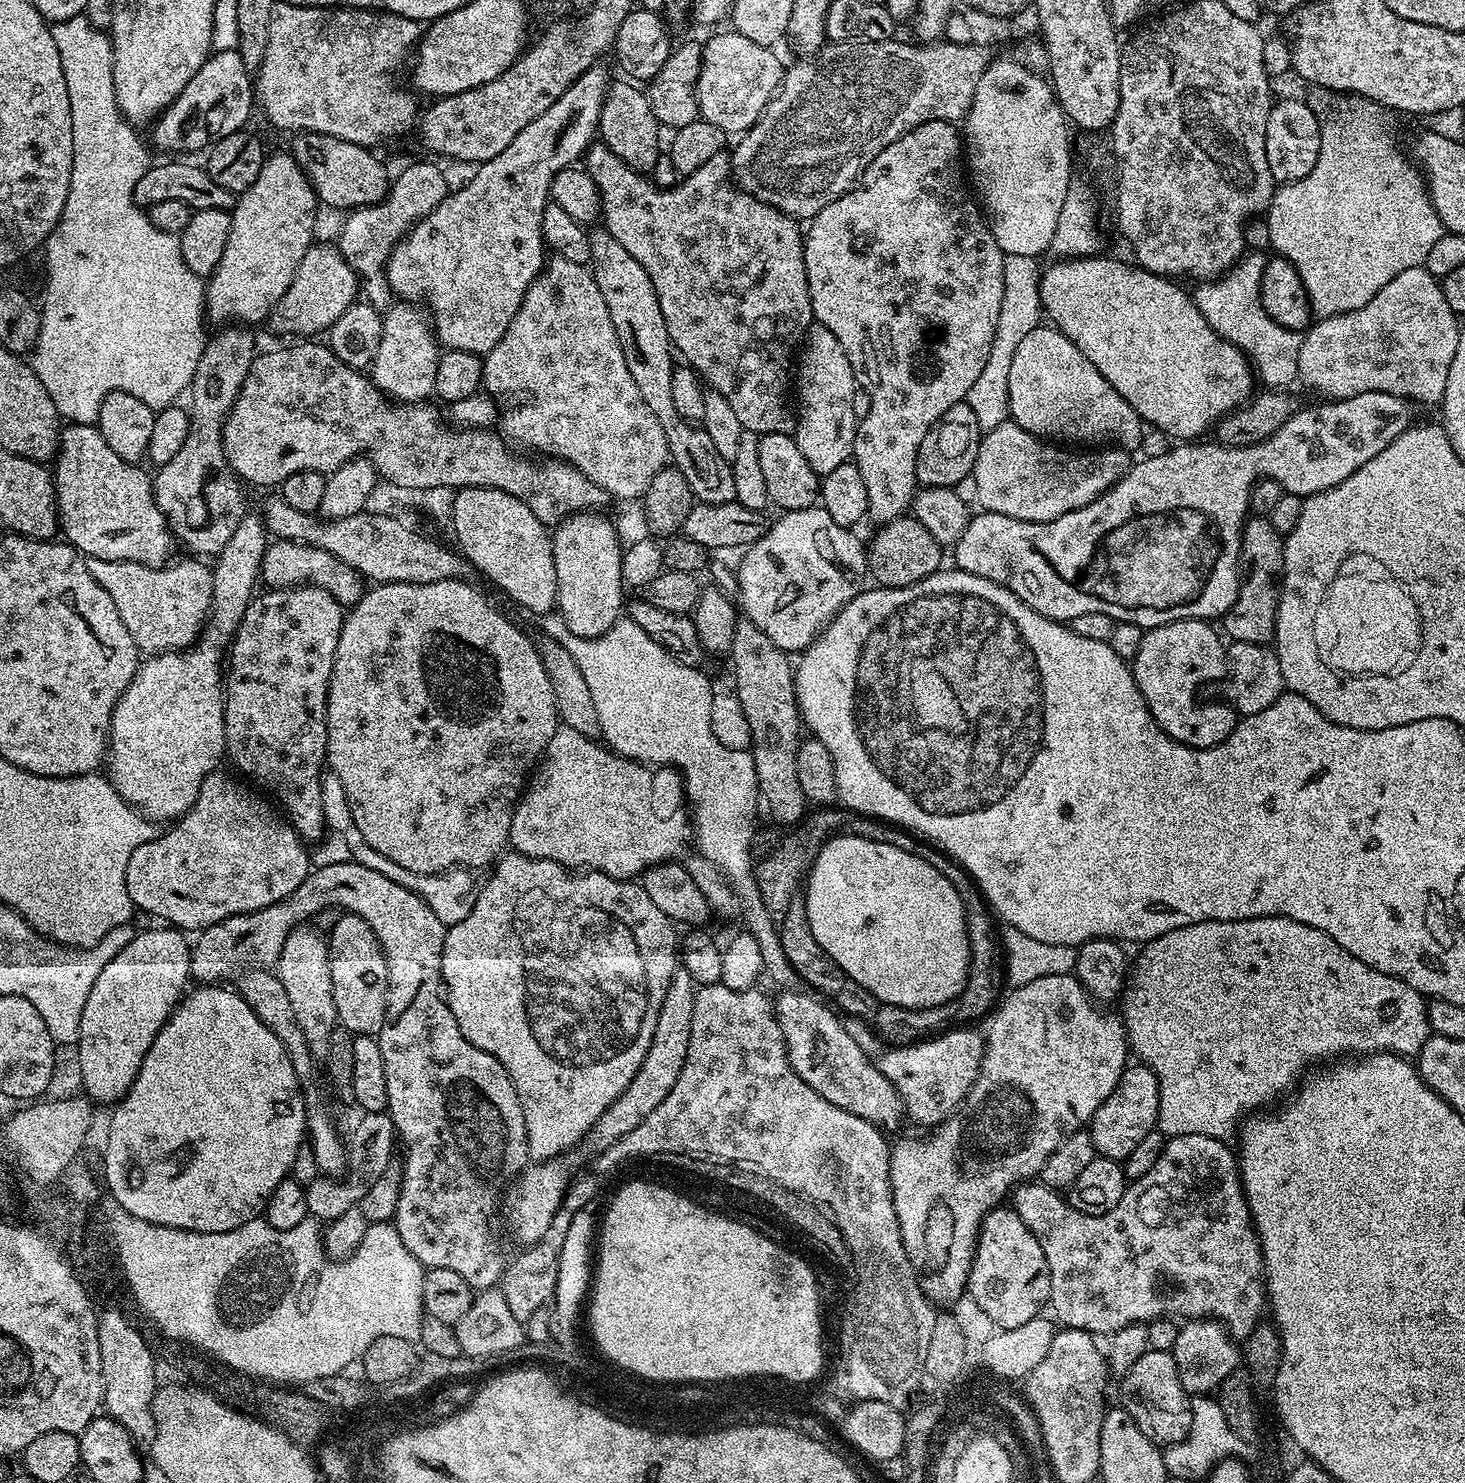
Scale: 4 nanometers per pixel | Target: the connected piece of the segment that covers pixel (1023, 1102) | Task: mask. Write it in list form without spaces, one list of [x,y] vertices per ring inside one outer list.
[[[1075,975],[1034,978],[1034,982],[1026,982],[1026,986],[1021,988],[1012,988],[1009,993],[1009,996],[1007,993],[999,1001],[998,1007],[991,1013],[990,1019],[987,1021],[987,1024],[989,1023],[988,1032],[986,1031],[984,1057],[982,1058],[980,1073],[970,1086],[970,1090],[964,1101],[960,1103],[959,1108],[955,1112],[951,1112],[941,1124],[935,1125],[929,1131],[932,1132],[929,1136],[924,1136],[921,1140],[896,1140],[890,1148],[891,1152],[954,1152],[954,1166],[958,1168],[958,1172],[966,1178],[972,1178],[972,1180],[976,1178],[976,1184],[984,1182],[984,1202],[974,1202],[974,1198],[978,1198],[978,1186],[976,1186],[974,1194],[968,1188],[964,1196],[948,1196],[948,1206],[942,1208],[942,1230],[938,1230],[938,1236],[940,1236],[940,1232],[942,1232],[942,1236],[944,1236],[944,1232],[950,1232],[950,1242],[948,1242],[948,1248],[944,1250],[944,1260],[940,1262],[940,1260],[930,1258],[930,1260],[915,1260],[912,1263],[916,1267],[917,1273],[922,1274],[922,1287],[926,1295],[934,1294],[934,1302],[938,1302],[938,1294],[950,1294],[950,1302],[954,1302],[954,1294],[958,1294],[958,1290],[966,1290],[962,1287],[962,1280],[968,1280],[968,1275],[972,1269],[972,1259],[976,1253],[976,1240],[980,1236],[980,1227],[985,1214],[991,1208],[1001,1207],[1009,1199],[1012,1189],[1017,1188],[1019,1184],[1039,1177],[1042,1166],[1046,1166],[1046,1158],[1050,1158],[1050,1154],[1054,1154],[1054,1150],[1058,1150],[1058,1146],[1071,1132],[1081,1131],[1091,1121],[1092,1116],[1098,1110],[1098,1106],[1102,1106],[1102,1102],[1106,1102],[1106,1098],[1110,1098],[1110,1090],[1114,1090],[1114,1086],[1118,1086],[1125,1068],[1129,1067],[1130,1064],[1130,1049],[1123,1019],[1117,1013],[1115,1016],[1112,1012],[1103,1012],[1105,1009],[1098,1006],[1096,1000],[1089,997],[1088,992],[1079,983]]]

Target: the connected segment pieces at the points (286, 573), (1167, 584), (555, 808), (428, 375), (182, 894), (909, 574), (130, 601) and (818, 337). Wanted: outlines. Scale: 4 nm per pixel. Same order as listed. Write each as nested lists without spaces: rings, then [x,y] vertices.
[[[273,539],[260,563],[260,580],[269,589],[299,588],[301,584],[313,584],[316,588],[326,590],[342,606],[357,604],[366,591],[366,580],[334,554],[321,548],[304,544],[301,540]]]
[[[1363,392],[1362,394],[1354,394],[1345,400],[1328,400],[1320,403],[1324,404],[1316,404],[1313,408],[1304,408],[1301,412],[1300,409],[1293,411],[1291,418],[1282,422],[1282,426],[1278,426],[1278,430],[1274,430],[1274,434],[1270,434],[1270,438],[1250,446],[1230,448],[1219,442],[1211,442],[1212,444],[1200,444],[1204,442],[1177,443],[1175,445],[1177,448],[1172,448],[1169,452],[1160,452],[1157,456],[1142,461],[1141,464],[1133,463],[1124,473],[1123,478],[1110,490],[1103,492],[1097,500],[1090,502],[1090,506],[1082,506],[1078,510],[1074,510],[1070,514],[1062,514],[1050,522],[1026,522],[1018,518],[1010,518],[1006,514],[977,511],[977,516],[975,513],[969,519],[966,530],[962,530],[962,534],[951,549],[952,556],[956,559],[953,560],[955,567],[966,574],[978,574],[978,578],[990,578],[990,582],[1001,584],[1003,588],[1010,590],[1022,602],[1026,602],[1026,606],[1030,606],[1038,614],[1061,622],[1070,622],[1074,618],[1078,618],[1078,614],[1093,612],[1094,614],[1106,614],[1113,622],[1130,622],[1147,630],[1169,624],[1175,620],[1207,620],[1212,622],[1215,621],[1215,616],[1216,619],[1222,618],[1230,610],[1230,606],[1234,606],[1234,602],[1238,598],[1242,579],[1240,536],[1244,532],[1244,521],[1250,512],[1248,495],[1252,493],[1252,488],[1259,480],[1278,482],[1285,492],[1301,498],[1325,492],[1346,482],[1346,478],[1350,478],[1350,474],[1354,474],[1354,470],[1358,470],[1358,466],[1370,462],[1370,458],[1374,458],[1374,454],[1386,450],[1386,446],[1390,446],[1390,442],[1394,442],[1394,438],[1402,435],[1413,423],[1413,405],[1409,401],[1403,400],[1401,396],[1385,392]]]
[[[564,725],[557,727],[545,754],[527,783],[511,820],[509,845],[522,856],[558,861],[570,870],[606,873],[616,880],[635,879],[656,864],[680,862],[690,846],[690,822],[671,820],[684,802],[682,778],[674,770],[648,770],[643,763],[602,749],[593,760],[585,760],[580,748],[583,737]]]
[[[408,302],[393,303],[383,315],[383,334],[370,369],[373,384],[399,403],[419,403],[433,393],[440,346],[427,315]]]
[[[224,770],[212,772],[202,782],[202,790],[198,794],[198,798],[194,802],[194,806],[190,806],[190,810],[185,812],[171,825],[169,832],[161,831],[156,839],[150,842],[142,842],[142,846],[138,846],[138,850],[134,850],[130,854],[130,862],[126,862],[126,890],[130,894],[133,905],[137,909],[140,908],[144,912],[149,912],[152,916],[157,916],[157,921],[163,922],[165,925],[178,928],[181,930],[189,930],[188,928],[196,928],[195,930],[203,930],[214,926],[214,922],[222,922],[226,918],[230,918],[234,914],[246,914],[254,910],[262,910],[266,906],[274,906],[274,902],[284,900],[290,894],[294,894],[294,890],[298,890],[298,886],[302,886],[302,882],[310,871],[310,863],[308,864],[308,852],[305,841],[300,839],[296,829],[288,823],[287,819],[271,803],[267,804],[263,800],[265,797],[259,791],[251,792],[247,788],[247,783],[239,784],[232,776],[227,776]]]
[[[905,514],[892,520],[888,524],[881,524],[875,529],[876,537],[869,543],[866,548],[866,568],[877,585],[881,588],[901,588],[910,586],[930,574],[941,571],[940,552],[942,546],[918,522],[915,516]]]
[[[188,559],[192,560],[184,560],[181,564],[172,562],[159,568],[125,560],[88,560],[88,569],[90,574],[94,574],[94,582],[98,582],[98,586],[110,594],[126,630],[130,630],[130,638],[134,638],[141,653],[159,654],[191,648],[209,619],[212,611],[212,568],[199,559]]]
[[[813,322],[804,334],[794,368],[794,396],[798,401],[794,435],[798,450],[802,450],[806,462],[814,466],[821,478],[852,460],[858,423],[854,414],[857,390],[856,375],[850,366],[850,358],[846,358],[846,350],[842,350],[838,338],[834,338],[826,326]]]

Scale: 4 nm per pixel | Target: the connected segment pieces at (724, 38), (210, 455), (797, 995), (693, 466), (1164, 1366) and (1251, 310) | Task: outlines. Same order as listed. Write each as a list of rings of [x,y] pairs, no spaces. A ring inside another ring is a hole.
[[[727,30],[703,45],[700,77],[694,95],[700,107],[699,119],[720,127],[724,133],[743,134],[758,122],[764,107],[780,91],[786,67],[774,58],[767,44],[750,42],[742,34]]]
[[[224,326],[219,329],[220,332],[216,337],[209,339],[205,343],[202,350],[202,358],[198,358],[198,370],[194,370],[194,378],[190,385],[190,397],[192,396],[192,408],[190,407],[190,423],[188,426],[188,433],[186,434],[186,442],[182,442],[182,447],[178,449],[178,454],[174,454],[174,458],[170,458],[170,462],[159,465],[155,469],[154,479],[152,482],[152,489],[154,490],[154,498],[158,502],[158,510],[162,510],[162,514],[168,519],[168,527],[172,529],[173,537],[177,541],[180,540],[189,548],[189,553],[195,554],[200,558],[215,557],[226,546],[226,542],[230,542],[230,538],[234,538],[234,530],[238,530],[238,522],[242,522],[242,518],[246,514],[246,508],[244,508],[244,492],[242,487],[242,481],[235,472],[232,471],[232,467],[228,464],[228,459],[224,457],[224,423],[226,418],[230,414],[230,410],[234,406],[234,402],[238,398],[238,394],[242,390],[242,382],[246,382],[246,374],[250,374],[250,366],[257,358],[257,350],[255,346],[254,335],[247,327],[244,326]]]
[[[784,990],[780,997],[775,997],[774,1011],[784,1035],[788,1061],[798,1078],[822,1094],[826,1102],[869,1120],[881,1129],[889,1130],[900,1119],[903,1121],[906,1116],[904,1099],[882,1074],[879,1065],[864,1053],[863,1046],[844,1029],[843,1022],[839,1020],[841,1017],[823,999],[807,991],[792,991],[796,990]]]
[[[600,226],[595,231],[588,238],[592,255],[590,261],[592,277],[606,301],[611,322],[623,348],[627,369],[630,370],[630,376],[638,387],[639,396],[662,423],[673,467],[686,478],[693,497],[699,503],[710,505],[733,503],[736,495],[731,463],[718,454],[717,446],[710,438],[708,430],[683,419],[674,405],[672,397],[674,350],[654,291],[654,284],[650,282],[650,274],[642,270],[642,265],[632,257],[630,250],[626,250],[626,246],[618,242],[618,238],[610,235],[607,228]]]
[[[1150,1350],[1146,1354],[1142,1354],[1142,1358],[1138,1358],[1138,1362],[1134,1362],[1134,1366],[1130,1366],[1130,1370],[1126,1370],[1126,1374],[1119,1377],[1118,1383],[1120,1383],[1121,1400],[1119,1403],[1124,1411],[1130,1414],[1130,1418],[1138,1426],[1138,1430],[1142,1430],[1142,1434],[1146,1434],[1146,1438],[1150,1438],[1158,1446],[1177,1444],[1182,1442],[1182,1438],[1186,1438],[1192,1421],[1192,1402],[1190,1393],[1182,1386],[1182,1378],[1178,1378],[1178,1366],[1174,1362],[1171,1352]]]
[[[1251,254],[1245,255],[1236,267],[1223,276],[1195,285],[1194,299],[1202,318],[1222,338],[1240,349],[1254,365],[1255,375],[1272,390],[1280,390],[1299,377],[1298,354],[1302,339],[1299,331],[1284,329],[1267,316],[1260,304],[1260,283],[1265,261]]]

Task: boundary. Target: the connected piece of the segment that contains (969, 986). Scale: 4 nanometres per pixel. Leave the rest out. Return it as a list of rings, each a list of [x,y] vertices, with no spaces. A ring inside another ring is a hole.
[[[884,822],[881,828],[875,829],[873,841],[886,842],[890,846],[898,846],[898,850],[918,854],[918,858],[926,858],[926,862],[933,864],[938,870],[938,874],[946,874],[946,878],[950,878],[954,890],[958,890],[958,894],[964,903],[968,945],[972,955],[968,960],[968,981],[964,983],[964,989],[950,1002],[933,1008],[892,1008],[889,1004],[882,1006],[874,1026],[880,1030],[880,1036],[885,1040],[885,1045],[896,1046],[901,1042],[912,1042],[917,1038],[924,1038],[929,1034],[951,1029],[953,1026],[972,1026],[975,1025],[975,1020],[982,1019],[981,1021],[983,1021],[997,1007],[1002,996],[1002,991],[1000,992],[1000,980],[1002,984],[1002,944],[998,939],[998,928],[996,932],[997,921],[990,911],[990,905],[985,900],[984,893],[980,891],[971,874],[960,867],[951,856],[941,852],[931,843],[901,830],[899,827]]]

